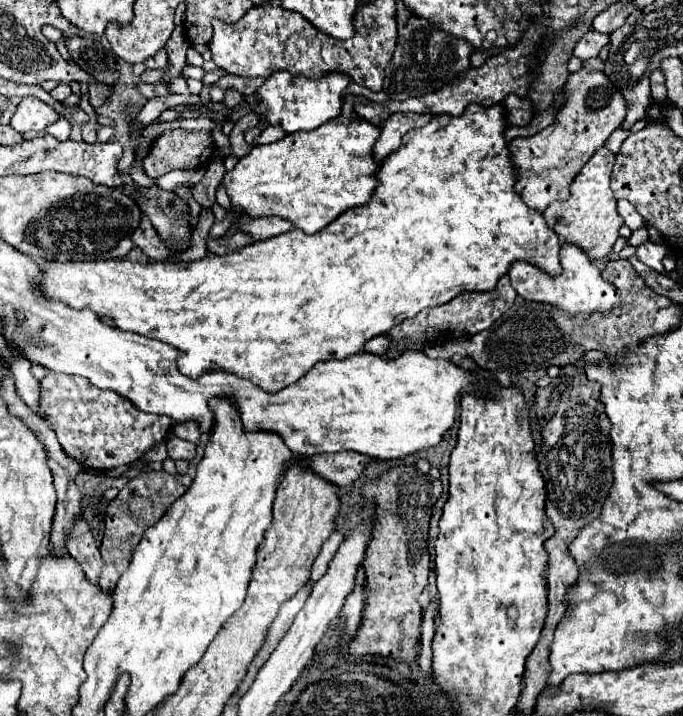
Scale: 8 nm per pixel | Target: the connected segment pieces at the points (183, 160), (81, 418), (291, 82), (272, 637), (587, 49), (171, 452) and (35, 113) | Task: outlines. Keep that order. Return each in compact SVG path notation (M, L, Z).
M164 130L150 148L146 164L142 166L146 176L160 178L176 168L198 168L212 154L210 132L188 132L188 130Z
M48 372L40 380L40 388L40 412L48 416L64 452L88 468L110 470L138 460L164 440L172 426L168 416L144 414L132 408L132 402L124 400L120 394L94 388L88 380L78 376Z
M278 70L256 92L260 98L260 106L266 108L266 114L262 118L266 118L272 126L280 124L288 134L298 130L314 130L330 118L340 115L342 90L347 88L348 82L350 78L340 72L332 72L322 78L306 78L288 74L286 70Z
M304 588L304 590L300 590L294 598L290 598L288 602L284 602L284 604L282 604L282 608L280 608L280 612L278 612L278 616L276 616L274 624L270 626L268 638L266 638L266 642L264 642L264 646L262 646L260 654L258 654L258 656L254 658L254 662L250 664L248 674L246 674L246 678L242 680L242 684L240 684L240 688L238 688L238 692L236 692L234 696L242 696L242 694L250 688L250 684L252 684L252 682L254 682L254 678L256 678L258 668L260 668L260 666L266 662L266 658L272 654L272 650L276 648L276 644L280 642L280 638L284 636L284 632L288 632L288 628L290 628L292 620L294 620L294 618L296 618L296 614L302 610L302 606L304 606L306 598L308 598L308 590Z
M586 32L576 48L574 48L574 56L580 58L580 60L590 60L590 58L596 58L600 54L600 50L610 42L610 34L600 34L600 32Z
M174 436L168 440L168 456L172 460L192 460L196 456L196 446L192 442Z
M28 96L28 98L22 98L22 102L20 102L16 114L12 116L10 124L16 132L24 134L24 132L30 132L30 130L40 132L46 126L54 124L58 118L60 118L58 112L50 104Z

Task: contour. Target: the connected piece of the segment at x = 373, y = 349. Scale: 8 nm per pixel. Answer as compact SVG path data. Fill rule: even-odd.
M380 334L380 336L374 336L372 340L368 340L364 344L364 350L370 354L376 354L376 356L384 356L388 352L390 344L392 344L392 340L388 340L386 334Z

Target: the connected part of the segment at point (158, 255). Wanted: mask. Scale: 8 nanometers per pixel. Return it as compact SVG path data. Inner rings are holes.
M142 216L138 228L130 234L130 240L152 260L166 260L172 256L172 250L166 246L164 240L160 240L158 232L150 224L148 216Z

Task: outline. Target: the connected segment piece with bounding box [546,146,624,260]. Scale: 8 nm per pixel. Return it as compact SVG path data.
M602 146L596 150L592 160L582 168L576 180L570 186L570 198L560 202L552 202L546 208L548 226L564 240L580 246L590 260L604 258L612 252L614 242L618 240L618 230L624 224L622 216L616 212L616 198L610 190L610 174L614 166L614 154Z

